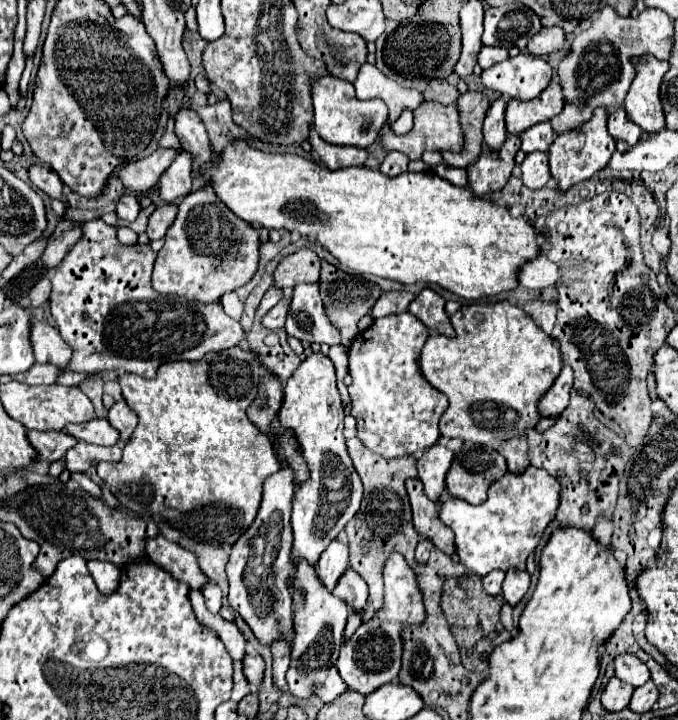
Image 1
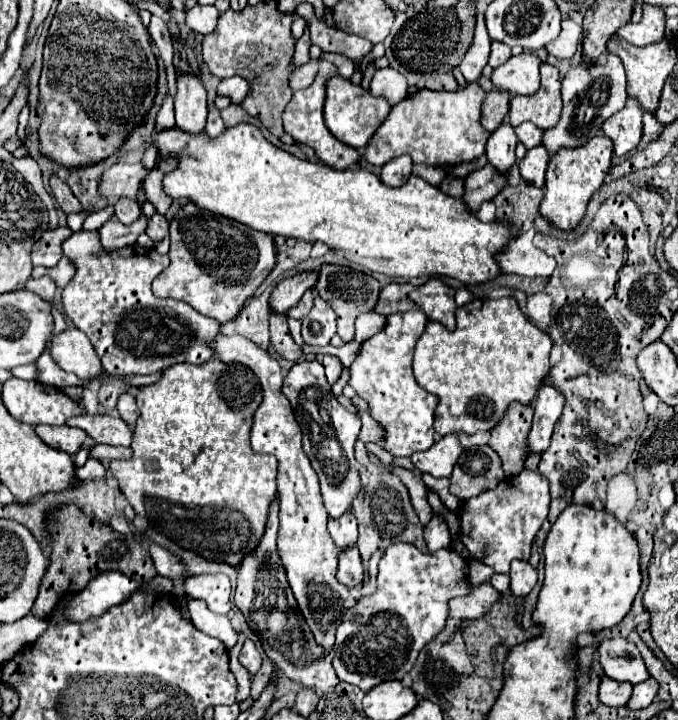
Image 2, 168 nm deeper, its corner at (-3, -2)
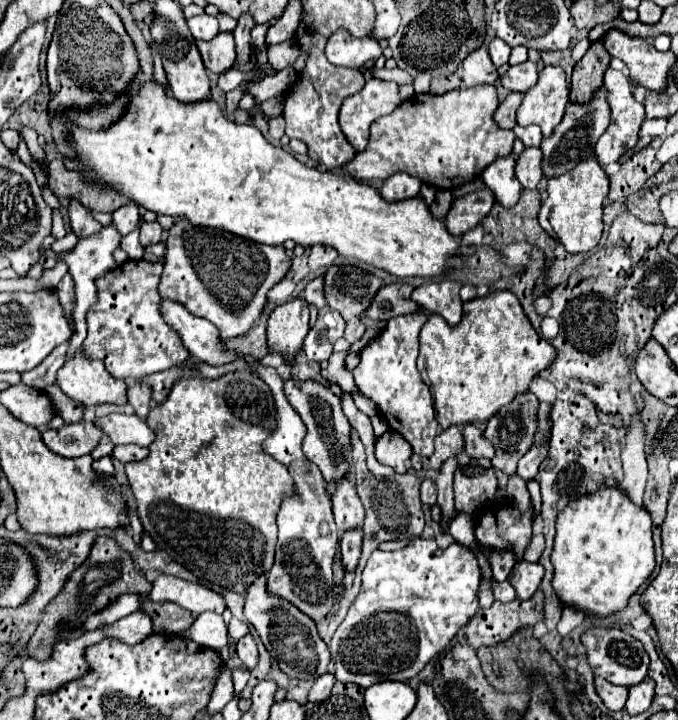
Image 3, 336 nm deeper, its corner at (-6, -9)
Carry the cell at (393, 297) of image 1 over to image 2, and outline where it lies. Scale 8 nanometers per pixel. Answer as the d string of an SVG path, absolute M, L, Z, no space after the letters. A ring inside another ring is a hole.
M391 283L381 289L379 301L375 305L375 311L381 315L391 315L391 313L403 313L415 309L415 301L409 299L409 291L413 285L409 283Z

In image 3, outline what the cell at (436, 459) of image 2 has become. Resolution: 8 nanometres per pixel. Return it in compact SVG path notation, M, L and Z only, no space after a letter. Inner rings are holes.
M448 428L442 434L436 436L434 440L436 450L430 458L424 456L412 456L412 468L416 472L426 472L426 470L440 470L440 466L450 458L450 456L460 456L464 452L464 440L462 440L462 430L460 428Z

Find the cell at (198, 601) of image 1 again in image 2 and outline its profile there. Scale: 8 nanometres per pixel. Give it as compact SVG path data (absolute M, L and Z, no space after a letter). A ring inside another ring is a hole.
M187 599L187 607L189 607L189 613L191 613L191 621L199 631L207 633L209 637L223 641L227 649L231 649L237 643L235 629L231 627L231 623L225 615L209 611L205 601L189 601Z

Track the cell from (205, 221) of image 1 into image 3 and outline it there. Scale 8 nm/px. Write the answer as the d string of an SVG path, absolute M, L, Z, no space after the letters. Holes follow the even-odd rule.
M186 218L170 228L158 294L166 300L178 300L190 314L210 320L220 330L222 340L242 336L258 320L266 304L266 292L290 270L290 258L282 246L258 244L230 232L220 232L216 238L200 236L204 236L202 230Z

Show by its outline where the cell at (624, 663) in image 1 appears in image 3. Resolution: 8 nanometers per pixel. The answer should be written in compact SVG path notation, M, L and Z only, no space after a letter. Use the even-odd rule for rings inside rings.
M592 628L582 636L582 644L586 646L586 656L588 656L588 664L592 668L592 672L596 676L606 678L612 684L618 686L634 686L638 682L642 682L648 676L648 654L642 646L642 642L638 642L636 638L632 638L630 634L626 634L620 628Z

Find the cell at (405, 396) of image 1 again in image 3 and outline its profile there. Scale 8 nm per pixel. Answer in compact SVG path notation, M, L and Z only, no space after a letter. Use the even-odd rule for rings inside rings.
M414 312L388 320L386 328L360 352L360 364L352 370L358 390L376 404L388 426L398 432L406 442L410 442L412 454L420 456L432 456L434 438L438 434L430 390L416 370L418 332L426 320L428 316L424 312Z

